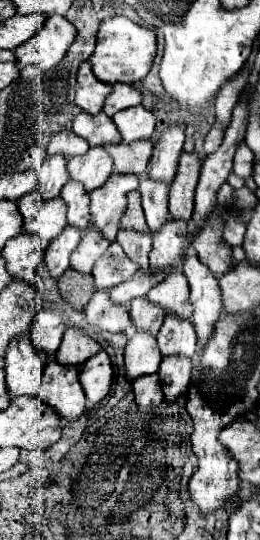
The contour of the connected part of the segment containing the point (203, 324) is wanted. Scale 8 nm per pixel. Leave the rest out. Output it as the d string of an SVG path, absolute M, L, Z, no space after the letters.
M192 248L184 258L182 266L190 284L190 302L194 306L192 320L198 334L198 348L204 348L204 342L210 338L210 332L214 328L214 322L224 310L220 284L218 278L210 272L210 268L206 268L198 260L198 254Z

